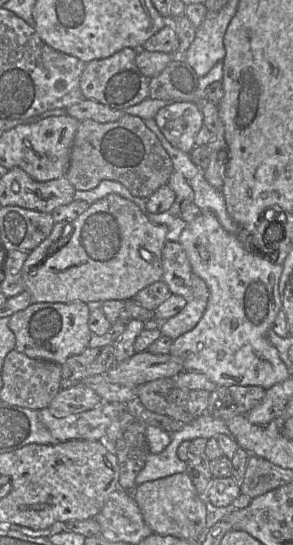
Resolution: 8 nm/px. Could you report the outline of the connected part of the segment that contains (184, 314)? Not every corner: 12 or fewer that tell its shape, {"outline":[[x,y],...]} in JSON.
{"outline":[[192,272],[193,300],[159,324],[172,341],[192,330],[207,307],[209,289]]}

